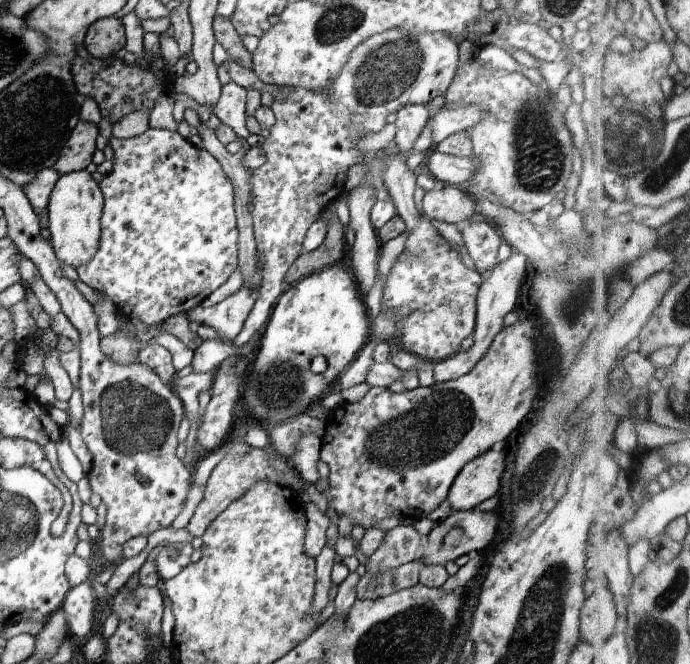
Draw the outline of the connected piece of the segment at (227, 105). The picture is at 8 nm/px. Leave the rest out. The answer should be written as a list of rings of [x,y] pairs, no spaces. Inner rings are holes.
[[[234,81],[221,85],[221,95],[214,107],[213,113],[234,130],[238,138],[248,138],[250,133],[246,128],[247,90],[238,86]]]

